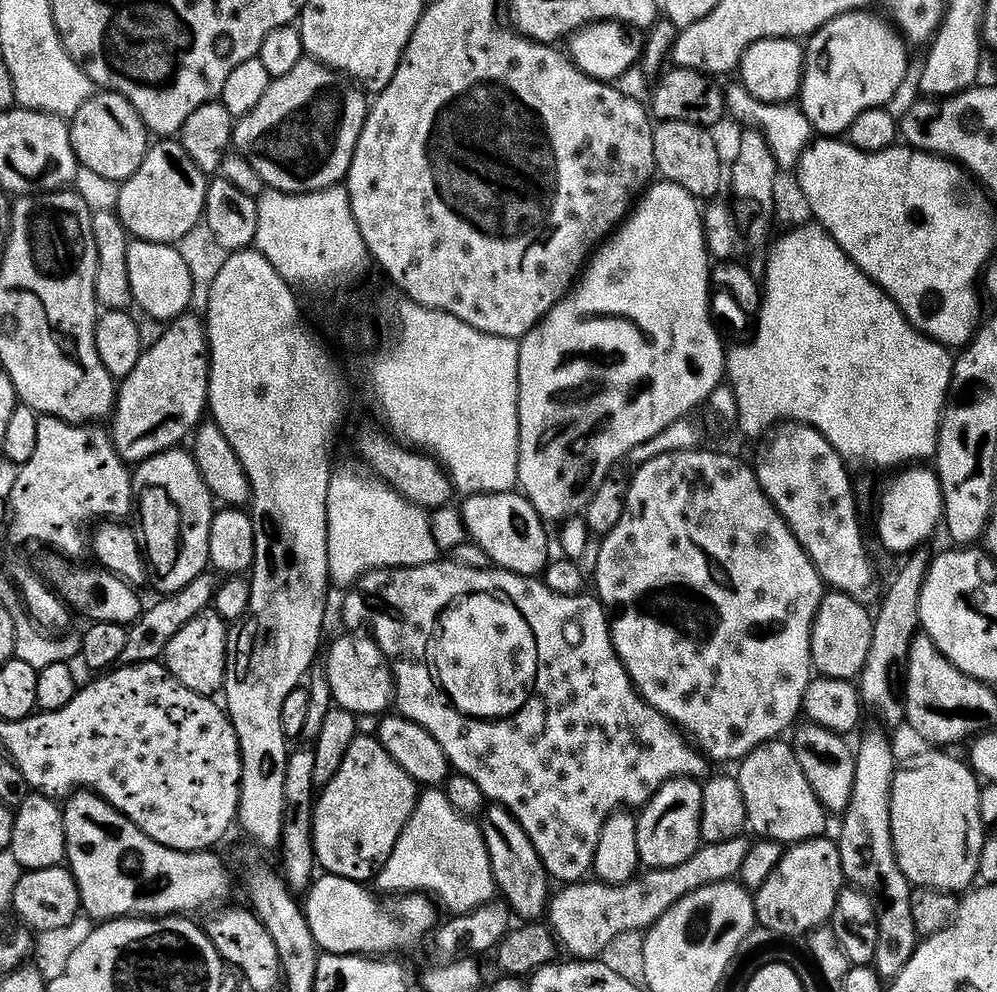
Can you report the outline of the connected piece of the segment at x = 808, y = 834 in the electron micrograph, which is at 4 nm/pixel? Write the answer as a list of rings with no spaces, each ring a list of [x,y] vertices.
[[[777,738],[759,744],[738,761],[738,770],[734,775],[738,786],[742,786],[742,798],[746,801],[747,827],[756,831],[757,837],[765,840],[776,840],[782,845],[796,844],[800,840],[809,840],[815,836],[825,835],[829,813],[825,812],[822,802],[810,790],[810,782],[806,782],[806,774],[802,774],[802,766],[798,766],[798,758],[794,758],[794,750],[787,739]]]

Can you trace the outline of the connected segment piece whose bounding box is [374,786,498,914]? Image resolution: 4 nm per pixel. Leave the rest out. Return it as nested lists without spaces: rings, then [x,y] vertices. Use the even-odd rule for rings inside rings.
[[[436,786],[425,787],[417,795],[414,810],[406,826],[402,826],[390,858],[386,858],[382,870],[374,877],[374,884],[384,894],[431,894],[452,914],[487,904],[498,892],[479,823],[458,814],[458,810],[450,806],[450,798]]]

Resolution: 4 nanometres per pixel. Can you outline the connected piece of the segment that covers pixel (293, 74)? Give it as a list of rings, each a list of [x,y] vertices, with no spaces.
[[[305,58],[294,62],[294,67],[286,74],[272,79],[266,86],[266,94],[262,94],[261,100],[254,105],[254,110],[250,110],[235,121],[232,130],[232,148],[240,152],[242,158],[246,158],[250,166],[254,166],[254,170],[258,170],[258,178],[262,178],[265,186],[276,188],[279,192],[317,192],[323,188],[329,188],[332,184],[341,183],[347,177],[350,158],[354,154],[354,146],[358,146],[358,134],[362,134],[362,126],[366,122],[369,107],[370,100],[365,89],[357,86],[349,77],[337,72],[335,68],[328,68],[325,64],[319,64],[317,60]]]

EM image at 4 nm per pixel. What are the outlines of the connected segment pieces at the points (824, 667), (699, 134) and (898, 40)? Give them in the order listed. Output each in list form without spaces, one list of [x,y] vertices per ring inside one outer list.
[[[835,590],[825,591],[820,599],[818,610],[814,614],[812,633],[810,634],[810,654],[812,667],[819,675],[852,680],[859,677],[870,650],[873,617],[868,616],[869,609],[859,600]]]
[[[661,120],[652,130],[656,172],[697,198],[712,196],[720,188],[720,148],[708,132],[707,127],[673,120]]]
[[[861,10],[830,18],[830,22],[807,37],[803,45],[804,73],[800,79],[798,107],[806,114],[813,129],[825,137],[836,138],[847,133],[850,122],[854,122],[862,110],[885,107],[889,103],[887,100],[899,90],[900,83],[908,72],[909,49],[904,37],[887,19],[879,15],[871,16],[870,13],[871,11]]]

